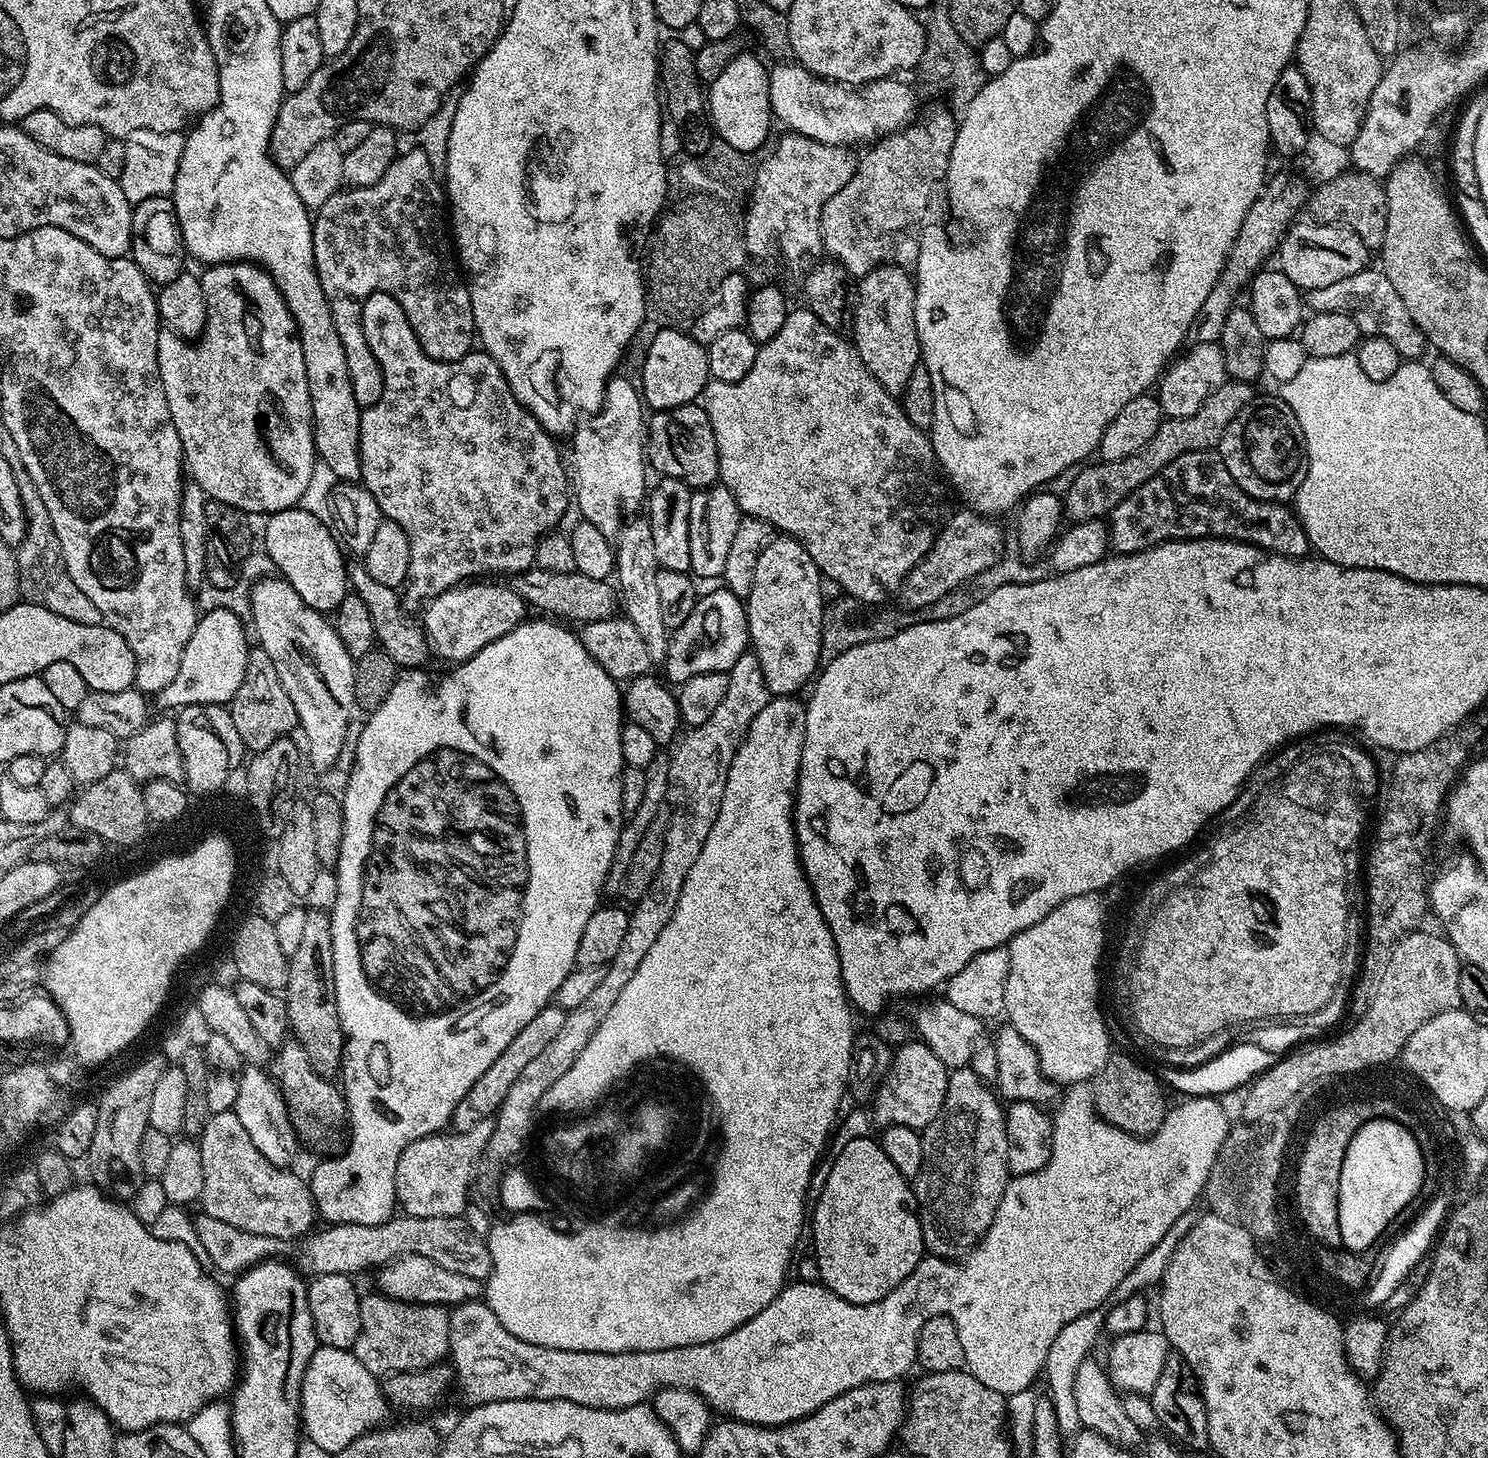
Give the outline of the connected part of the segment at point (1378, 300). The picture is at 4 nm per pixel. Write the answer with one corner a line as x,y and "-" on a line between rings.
1365,268
1358,274
1344,278
1342,282
1309,289
1305,293
1304,301
1305,307
1311,313
1338,312
1350,315
1363,335
1386,338
1398,350
1403,359
1419,359
1421,357
1419,355
1424,348
1426,349
1424,333
1410,318
1409,310
1403,305
1398,290
1395,290
1381,269

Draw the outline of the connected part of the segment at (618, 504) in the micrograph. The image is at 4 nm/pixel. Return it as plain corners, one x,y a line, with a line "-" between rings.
613,375
608,381
603,406
570,436
570,488
574,493
574,508
609,538
620,535
620,525
628,514
624,512
639,504
641,507
646,500
646,405
639,387
620,375

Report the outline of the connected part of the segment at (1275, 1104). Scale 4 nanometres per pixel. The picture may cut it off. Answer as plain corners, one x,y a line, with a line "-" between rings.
1424,931
1409,932
1398,941
1400,948
1396,948
1396,956
1392,956
1392,968
1388,968
1388,976
1384,976
1384,984
1380,985
1375,1004
1372,1004
1371,1012
1368,1012
1355,1031
1341,1031
1329,1040
1313,1039
1311,1042
1301,1043
1287,1054
1281,1055
1276,1064
1247,1085
1244,1092
1248,1092
1244,1096
1245,1121
1255,1121
1278,1110
1293,1097
1296,1089
1313,1077
1361,1068
1364,1064
1386,1060
1392,1053
1403,1052
1410,1034
1414,1034
1418,1026
1426,1026
1430,1018
1461,1007
1460,955
1456,953
1456,947
1449,942
1447,936
1439,931

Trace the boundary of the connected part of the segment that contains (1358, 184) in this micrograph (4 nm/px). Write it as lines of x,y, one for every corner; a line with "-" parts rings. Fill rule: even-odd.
1347,170
1332,181
1319,185
1308,197
1306,212
1317,224
1339,224
1342,228
1349,228
1370,250
1380,249
1386,238
1386,192
1377,177
1367,176
1365,172

